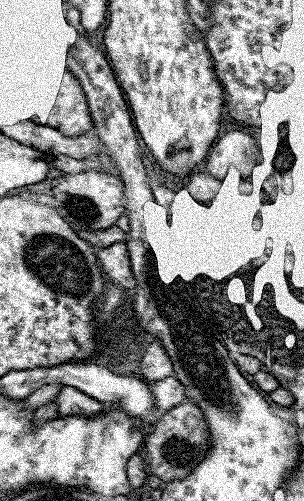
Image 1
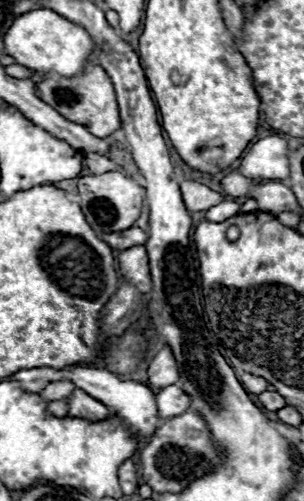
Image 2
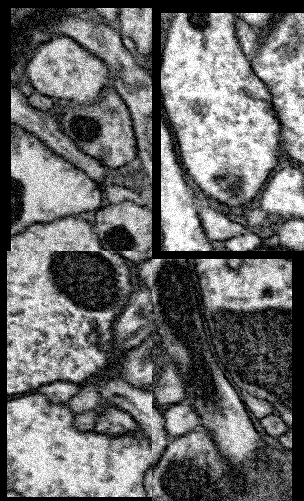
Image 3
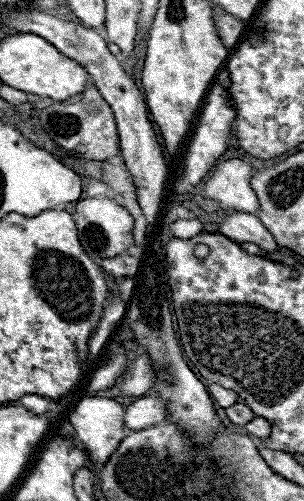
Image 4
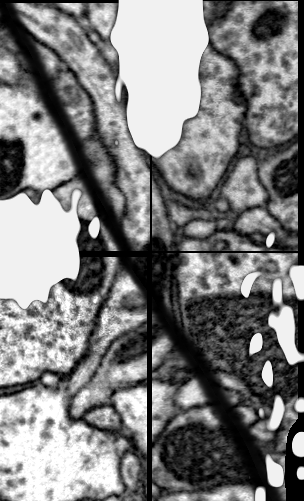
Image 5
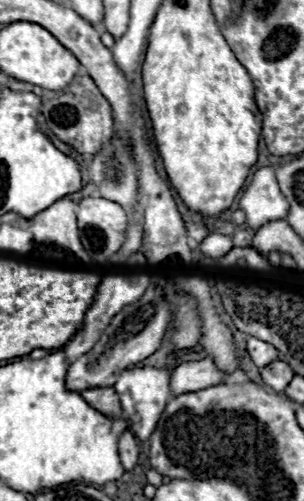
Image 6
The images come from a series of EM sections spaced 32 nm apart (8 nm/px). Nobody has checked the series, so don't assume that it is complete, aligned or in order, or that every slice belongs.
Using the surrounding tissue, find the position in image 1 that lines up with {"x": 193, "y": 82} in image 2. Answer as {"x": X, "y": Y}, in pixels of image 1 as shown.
{"x": 162, "y": 76}

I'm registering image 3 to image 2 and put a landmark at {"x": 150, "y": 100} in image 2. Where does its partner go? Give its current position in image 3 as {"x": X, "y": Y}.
{"x": 167, "y": 131}

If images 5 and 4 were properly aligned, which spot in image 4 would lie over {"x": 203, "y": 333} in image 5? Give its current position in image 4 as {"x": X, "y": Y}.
{"x": 200, "y": 336}

